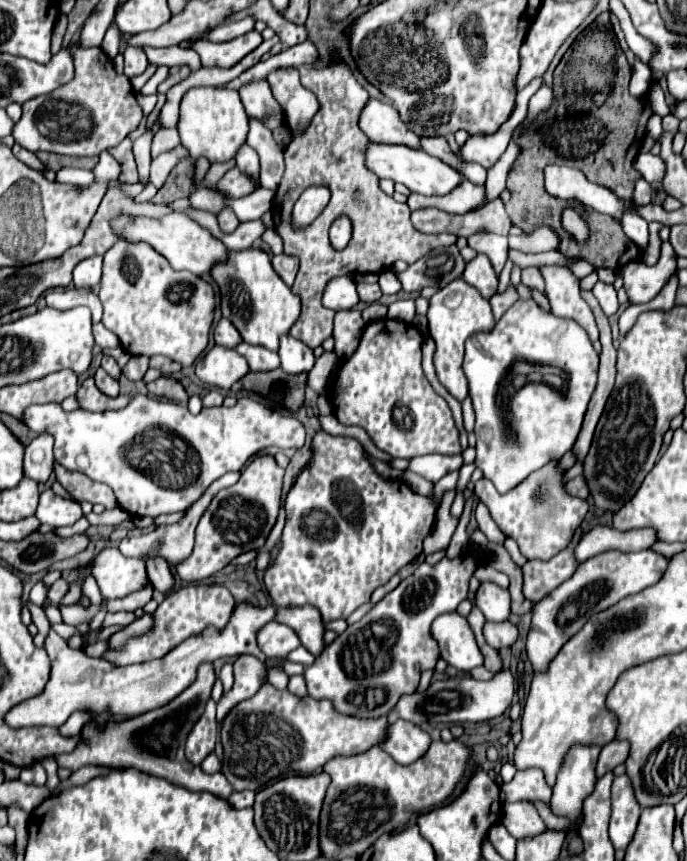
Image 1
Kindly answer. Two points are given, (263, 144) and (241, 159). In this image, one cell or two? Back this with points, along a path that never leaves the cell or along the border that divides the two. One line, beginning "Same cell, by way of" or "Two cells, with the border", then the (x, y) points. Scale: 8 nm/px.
Two cells, with the border (246, 144), (248, 144), (248, 146), (251, 146), (258, 153), (259, 156), (259, 184)

